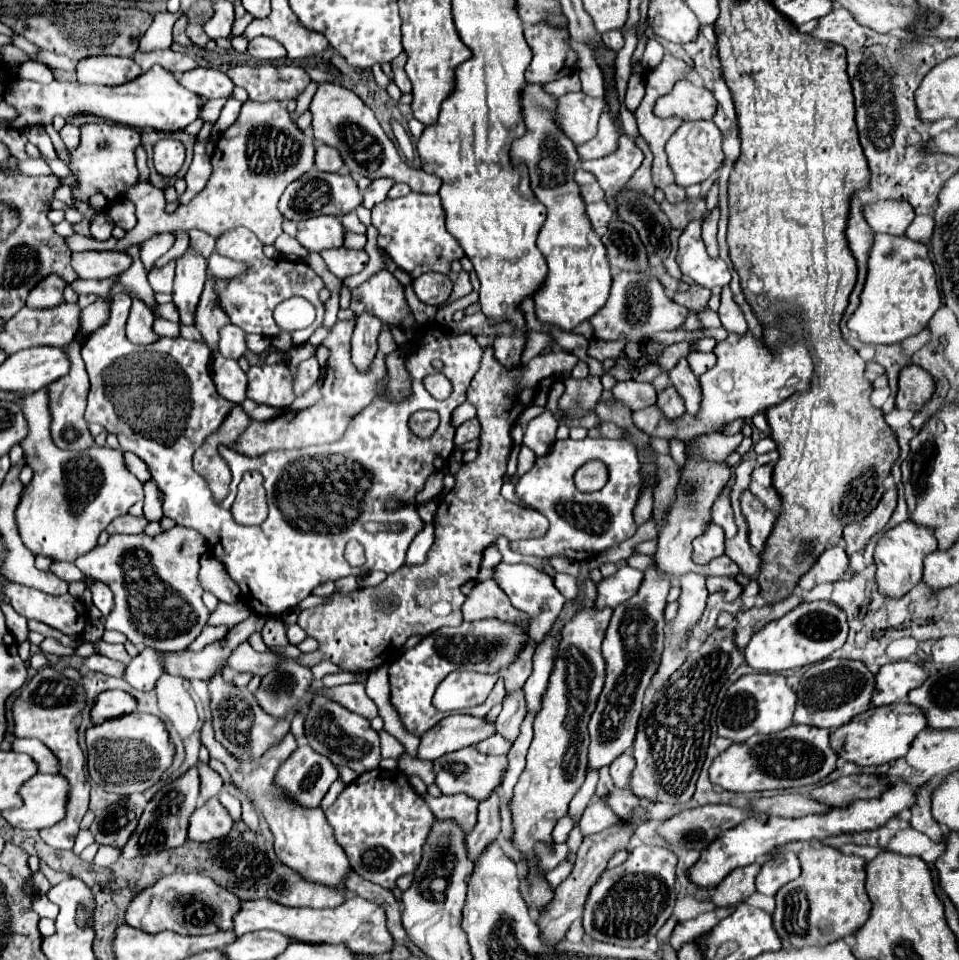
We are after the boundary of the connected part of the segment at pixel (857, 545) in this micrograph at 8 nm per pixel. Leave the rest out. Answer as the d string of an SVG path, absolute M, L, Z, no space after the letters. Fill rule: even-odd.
M891 489L883 495L883 499L879 501L879 505L871 511L871 515L867 515L863 521L859 523L851 523L843 529L843 541L845 541L845 551L849 555L863 551L865 545L869 543L869 539L879 533L887 521L891 519L893 511L897 505L897 491Z

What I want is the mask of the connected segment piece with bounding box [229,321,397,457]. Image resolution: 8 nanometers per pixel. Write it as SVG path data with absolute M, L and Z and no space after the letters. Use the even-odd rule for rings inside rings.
M337 321L331 335L323 341L323 347L329 349L329 361L327 361L327 377L321 387L321 401L315 405L303 409L303 411L291 411L287 409L285 413L267 419L267 421L257 421L251 419L249 427L243 431L243 435L237 439L237 443L229 445L231 449L237 449L237 453L245 453L249 457L259 457L267 451L273 449L299 449L299 447L309 447L309 445L323 445L323 443L333 443L339 441L349 425L349 421L365 407L371 403L375 397L375 387L381 377L385 377L385 355L389 355L397 345L387 329L381 331L377 343L377 357L373 359L373 365L365 373L361 373L353 361L351 361L351 335L353 335L355 321Z

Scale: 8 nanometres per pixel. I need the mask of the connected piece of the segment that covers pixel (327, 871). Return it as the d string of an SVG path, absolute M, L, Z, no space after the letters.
M203 725L201 727L201 743L209 749L211 757L219 759L225 763L225 767L231 773L231 779L235 781L235 785L247 793L253 803L263 811L269 829L275 835L275 853L281 859L281 863L285 863L287 867L291 867L295 873L299 873L305 881L309 883L317 883L317 885L325 885L325 887L333 887L333 889L345 889L345 877L351 873L351 865L345 857L345 851L337 845L333 831L329 829L327 821L325 821L325 813L321 807L317 809L301 809L299 805L295 805L293 801L289 801L285 797L285 793L281 789L277 789L273 785L273 777L275 771L279 769L279 765L297 749L297 741L293 737L293 733L289 733L279 745L271 747L261 759L253 759L249 763L239 763L233 755L229 755L213 737L213 727L211 725Z

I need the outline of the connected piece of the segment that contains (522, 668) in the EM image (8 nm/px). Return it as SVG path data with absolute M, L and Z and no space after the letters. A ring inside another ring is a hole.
M527 637L525 645L521 647L521 653L517 653L517 661L513 661L513 665L507 665L505 669L501 669L499 677L505 681L505 689L507 693L513 689L519 689L523 687L523 683L527 681L529 673L531 673L531 657L533 657L533 651L535 651L535 645L533 645L533 639Z

